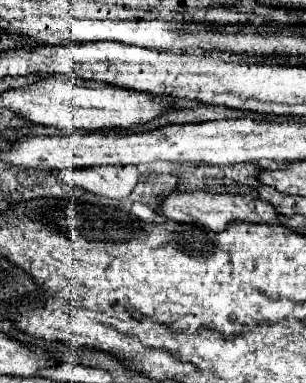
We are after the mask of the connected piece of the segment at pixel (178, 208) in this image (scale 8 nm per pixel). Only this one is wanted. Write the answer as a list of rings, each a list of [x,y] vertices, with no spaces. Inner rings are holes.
[[[173,191],[169,195],[163,195],[161,213],[167,219],[179,221],[179,223],[195,223],[201,227],[207,227],[215,233],[223,231],[227,223],[231,221],[247,221],[247,223],[281,223],[281,217],[273,209],[271,203],[261,201],[253,195],[233,195],[233,193],[209,193],[209,191]]]

